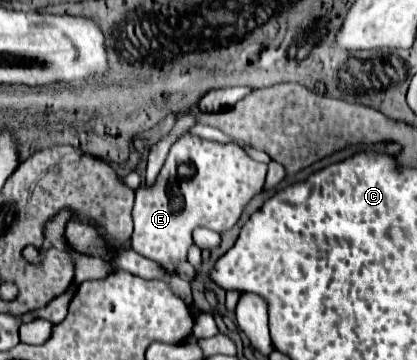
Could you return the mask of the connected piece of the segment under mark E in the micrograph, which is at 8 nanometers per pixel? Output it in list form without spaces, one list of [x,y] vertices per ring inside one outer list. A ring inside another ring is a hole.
[[[196,135],[180,137],[152,185],[142,185],[134,203],[132,249],[160,263],[168,277],[178,275],[178,263],[188,259],[192,231],[206,227],[212,231],[232,229],[246,205],[264,187],[266,165],[254,161],[236,143],[218,143]]]

